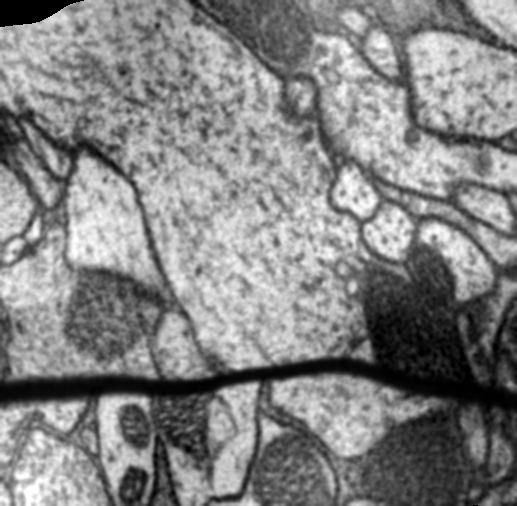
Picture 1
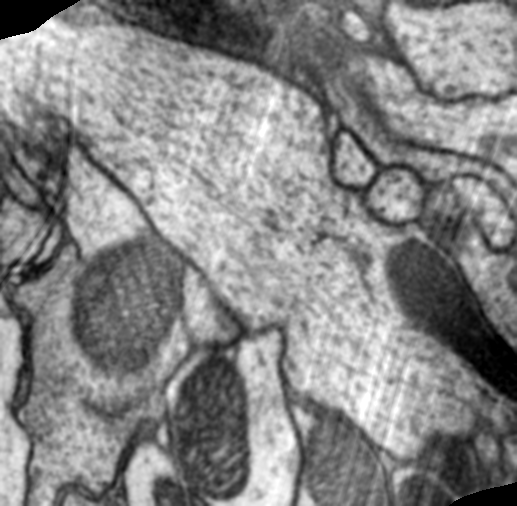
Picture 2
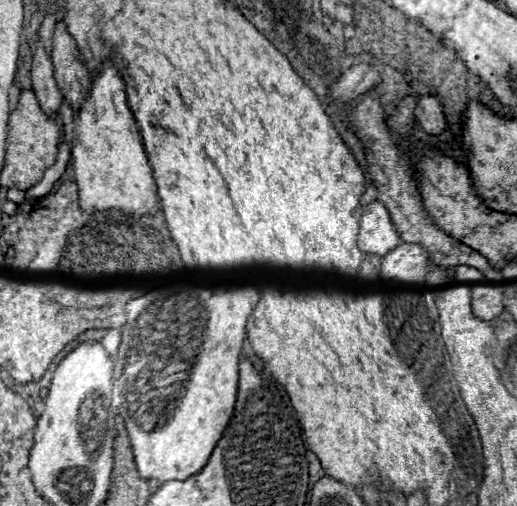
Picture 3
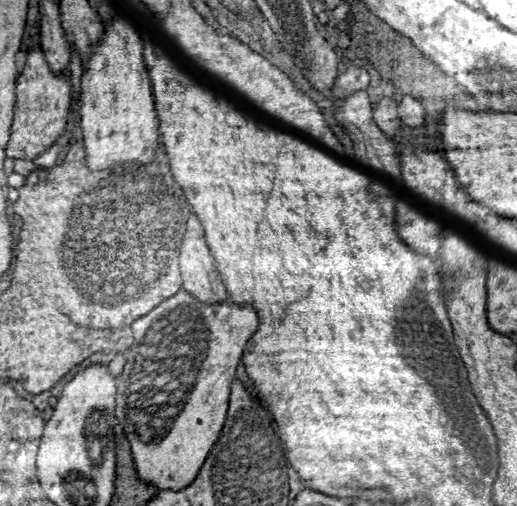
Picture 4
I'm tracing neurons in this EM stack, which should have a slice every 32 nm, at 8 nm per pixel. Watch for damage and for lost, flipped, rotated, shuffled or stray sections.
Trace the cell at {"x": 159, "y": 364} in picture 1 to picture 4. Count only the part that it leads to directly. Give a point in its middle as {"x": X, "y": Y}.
{"x": 199, "y": 278}

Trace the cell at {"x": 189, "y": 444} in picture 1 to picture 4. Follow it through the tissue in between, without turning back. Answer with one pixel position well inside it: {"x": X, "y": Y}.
{"x": 177, "y": 378}

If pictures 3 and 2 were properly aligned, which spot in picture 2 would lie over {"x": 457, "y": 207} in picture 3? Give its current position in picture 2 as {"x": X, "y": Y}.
{"x": 418, "y": 110}

